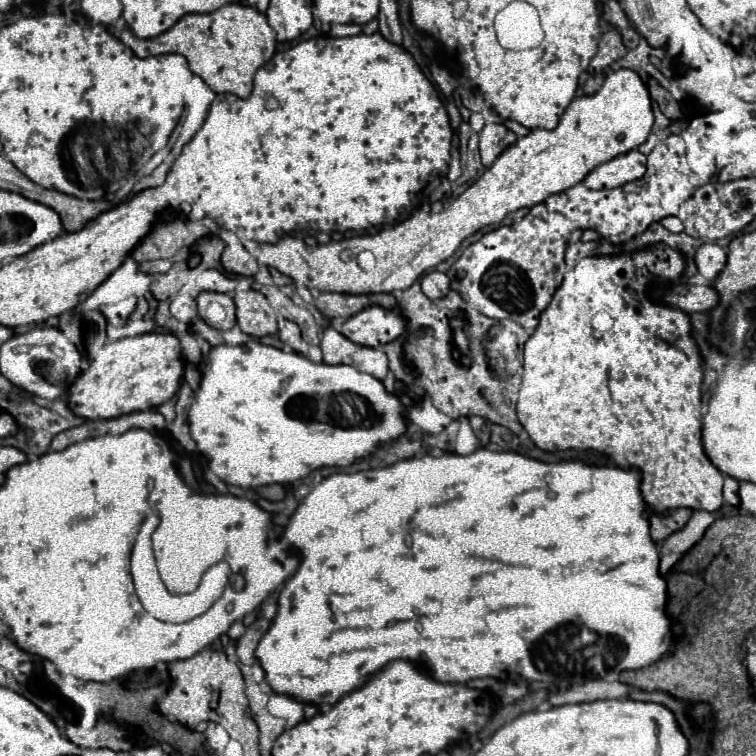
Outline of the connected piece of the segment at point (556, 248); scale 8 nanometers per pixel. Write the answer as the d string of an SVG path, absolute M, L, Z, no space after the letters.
M670 133L654 149L668 151L652 151L648 155L648 173L644 179L600 191L590 191L582 183L572 185L572 189L554 193L540 205L534 205L524 219L486 233L448 269L446 275L450 279L450 287L480 313L492 319L512 319L528 333L534 333L540 323L540 315L548 309L554 293L564 281L564 245L572 231L594 229L600 239L612 245L624 245L628 239L644 233L650 225L662 221L664 217L678 215L682 199L690 197L692 185L684 179L678 165L668 165L666 161L672 151L678 155L686 151L682 135Z

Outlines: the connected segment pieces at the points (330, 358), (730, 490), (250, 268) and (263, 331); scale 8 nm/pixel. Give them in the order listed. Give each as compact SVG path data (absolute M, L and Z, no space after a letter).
M328 327L322 333L320 347L326 365L352 365L358 371L376 377L378 381L382 381L388 375L388 357L384 355L382 349L356 345L342 337L338 331L334 331L332 327Z
M726 477L724 481L724 501L726 505L740 509L740 483L734 477Z
M218 229L218 237L224 241L224 251L220 257L222 269L234 277L254 277L260 269L258 261L246 251L236 233L228 229Z
M256 291L236 293L234 303L236 303L236 325L240 327L242 333L256 339L278 333L274 309L260 293Z

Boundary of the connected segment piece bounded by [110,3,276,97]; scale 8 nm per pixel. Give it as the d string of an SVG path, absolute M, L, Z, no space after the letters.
M228 3L204 15L184 15L180 21L174 23L172 29L150 39L136 37L128 29L128 25L120 29L112 25L110 29L120 35L122 43L126 43L136 57L146 59L168 53L184 55L188 59L190 71L196 73L214 93L234 93L236 97L248 97L254 73L272 59L276 45L274 29L268 25L266 17L252 7L242 7L234 3Z

